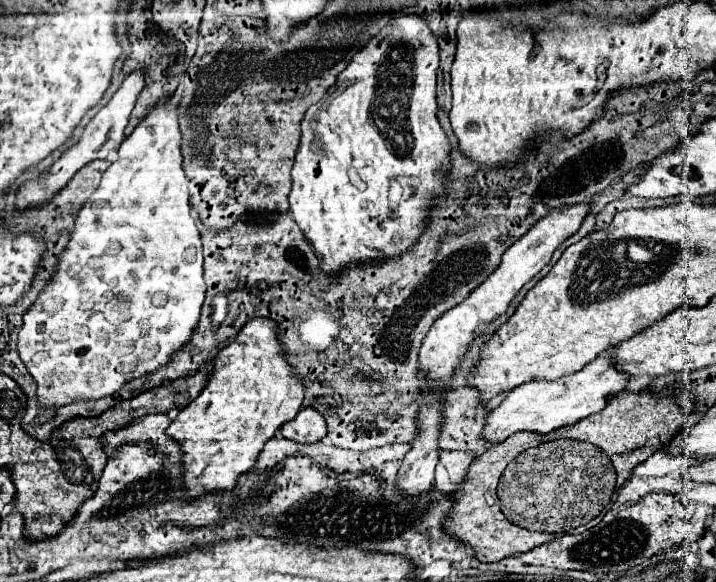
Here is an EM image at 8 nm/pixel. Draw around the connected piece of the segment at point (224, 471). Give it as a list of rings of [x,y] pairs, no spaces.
[[[266,317],[250,319],[226,343],[226,347],[218,351],[212,373],[200,395],[186,409],[182,409],[180,415],[166,429],[166,435],[174,439],[182,451],[182,467],[184,467],[182,481],[184,489],[188,491],[188,501],[200,499],[208,493],[232,491],[238,483],[238,477],[242,473],[248,473],[256,465],[264,443],[272,439],[274,433],[288,421],[290,423],[282,427],[282,435],[286,439],[292,439],[296,443],[322,441],[326,437],[326,421],[316,409],[308,407],[300,411],[302,397],[304,397],[304,385],[300,385],[300,379],[292,373],[292,369],[288,369],[284,355],[280,355],[280,343],[276,341],[276,327]]]

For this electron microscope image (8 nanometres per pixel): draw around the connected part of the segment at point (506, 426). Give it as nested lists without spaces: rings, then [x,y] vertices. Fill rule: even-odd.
[[[600,355],[584,369],[560,377],[556,381],[528,381],[512,389],[508,397],[488,413],[482,437],[490,443],[502,443],[506,437],[522,431],[546,435],[558,427],[580,421],[580,417],[588,417],[592,413],[602,411],[604,401],[612,393],[620,393],[620,389],[626,389],[626,385],[628,385],[628,375],[616,371],[608,355]]]

